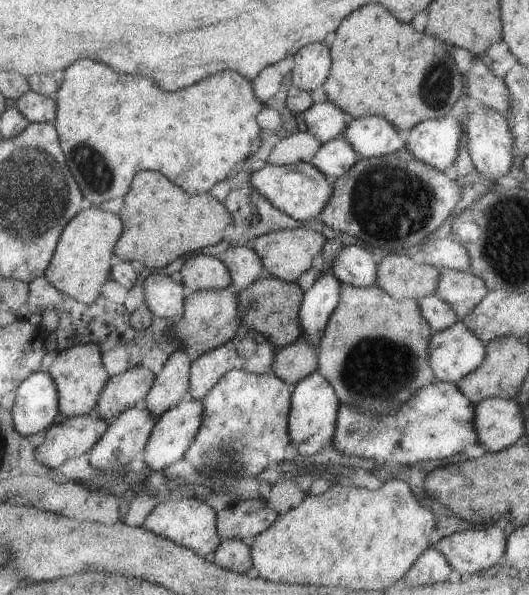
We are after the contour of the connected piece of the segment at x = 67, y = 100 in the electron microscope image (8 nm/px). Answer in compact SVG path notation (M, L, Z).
M80 60L80 62L74 62L66 68L66 76L64 76L64 84L60 86L56 94L57 102L57 115L55 118L55 127L59 131L60 144L63 146L64 154L68 160L68 166L72 170L72 174L76 174L76 180L78 180L80 186L84 186L84 196L87 204L94 204L96 207L100 206L103 202L111 201L114 198L124 198L132 186L132 176L136 176L136 172L140 170L158 170L162 172L164 176L172 178L172 182L176 182L178 186L182 186L184 190L188 190L188 194L204 194L204 192L210 192L216 184L226 181L226 178L230 174L237 174L238 169L242 164L249 162L253 142L256 139L260 139L263 132L263 127L258 122L258 116L260 111L266 107L261 103L256 95L253 93L253 88L250 86L250 82L238 74L238 72L222 72L222 74L214 74L212 78L206 78L202 80L200 84L194 84L190 88L182 88L182 90L176 90L176 92L164 92L150 80L150 78L142 78L142 76L124 76L124 74L118 74L114 72L110 66L104 66L100 62L94 62L94 60Z

